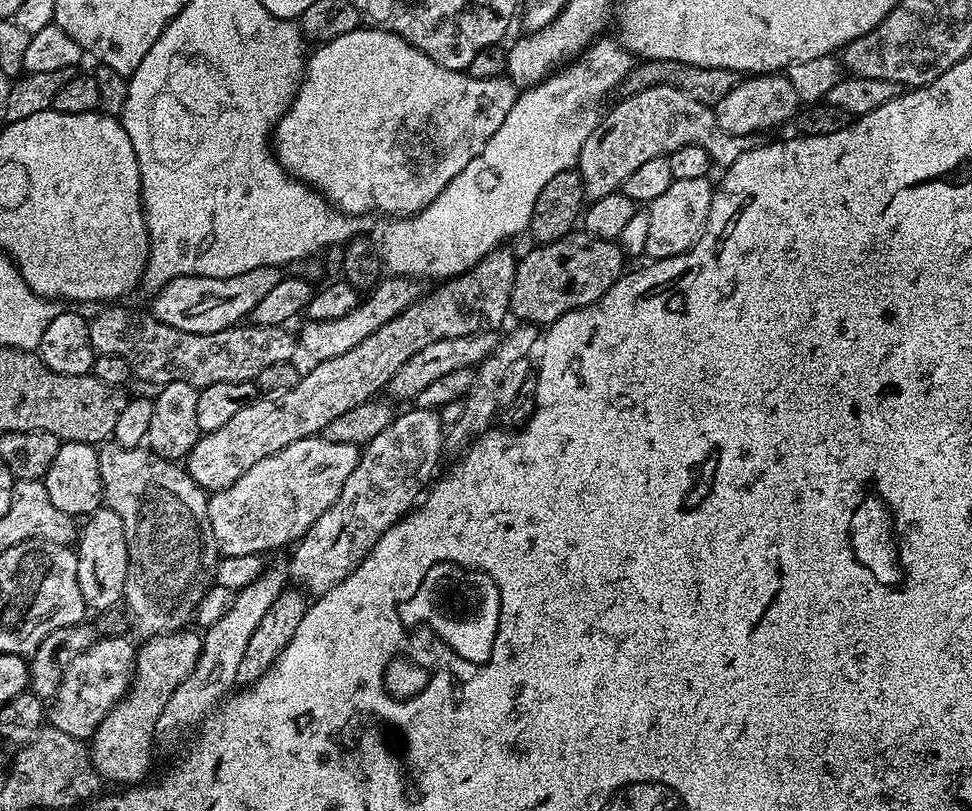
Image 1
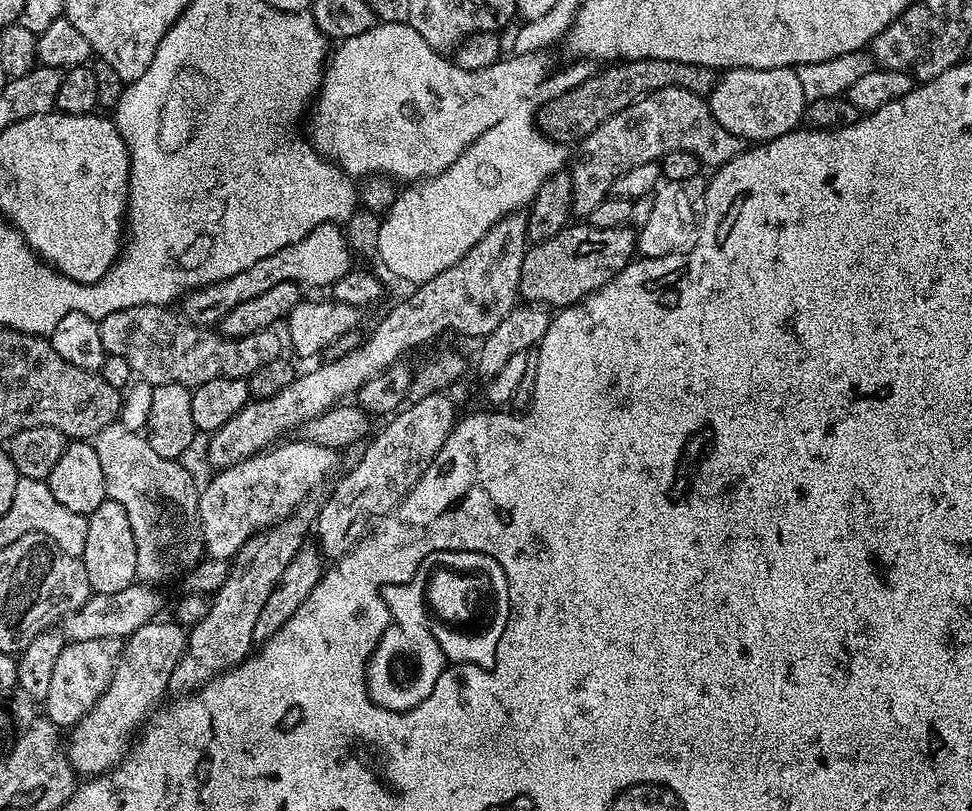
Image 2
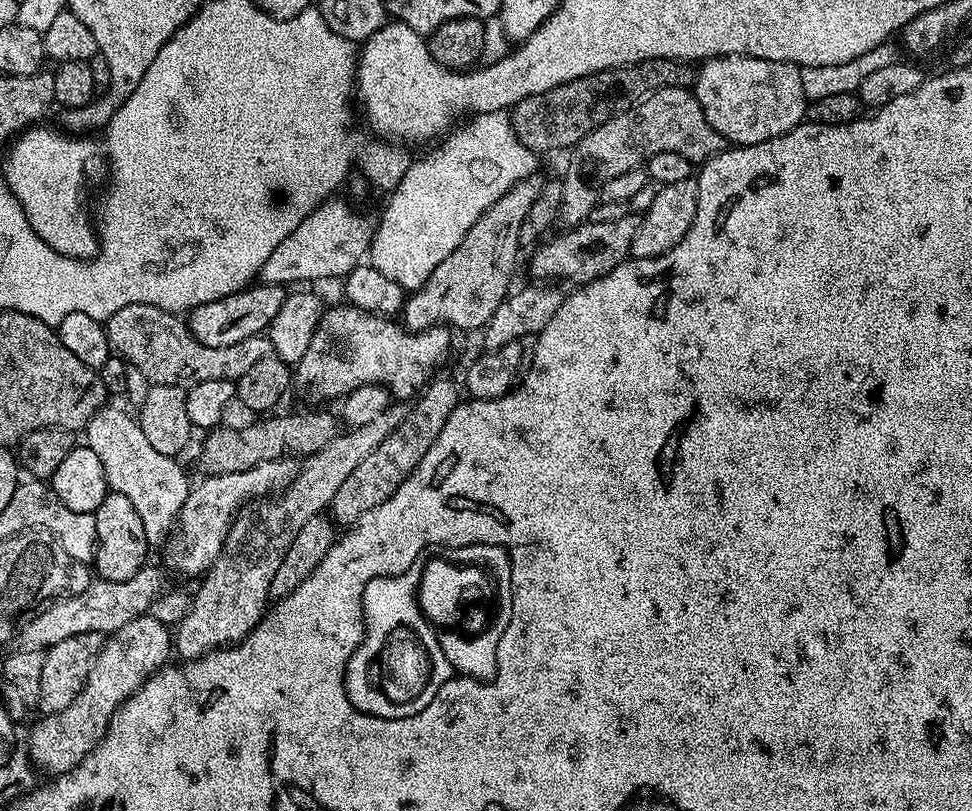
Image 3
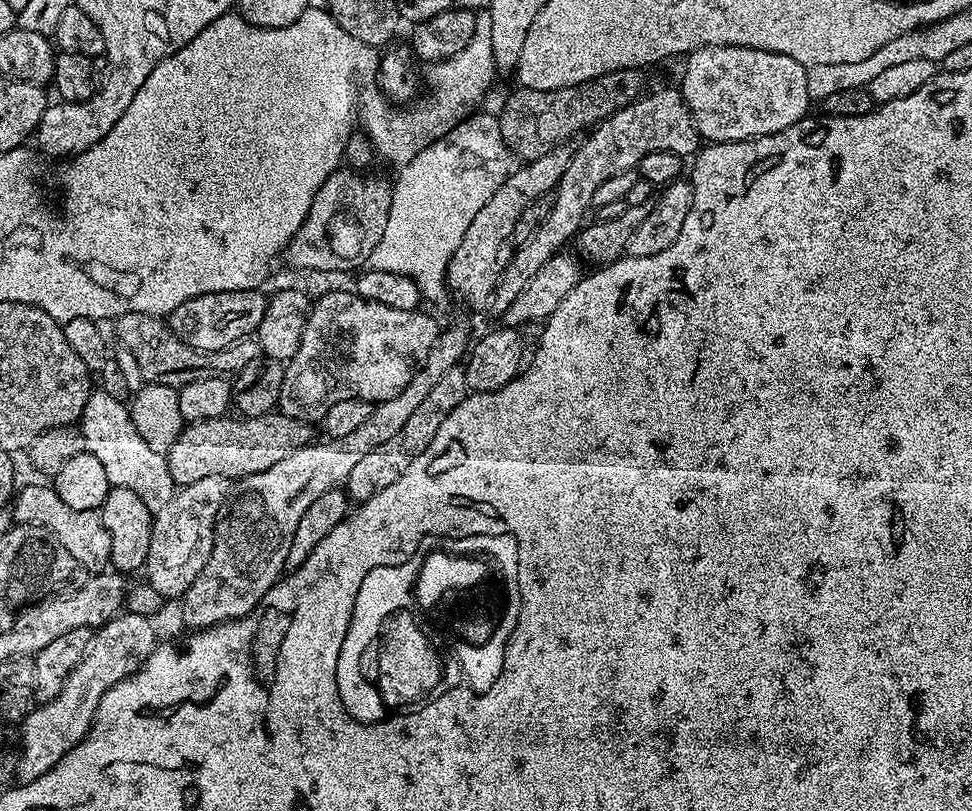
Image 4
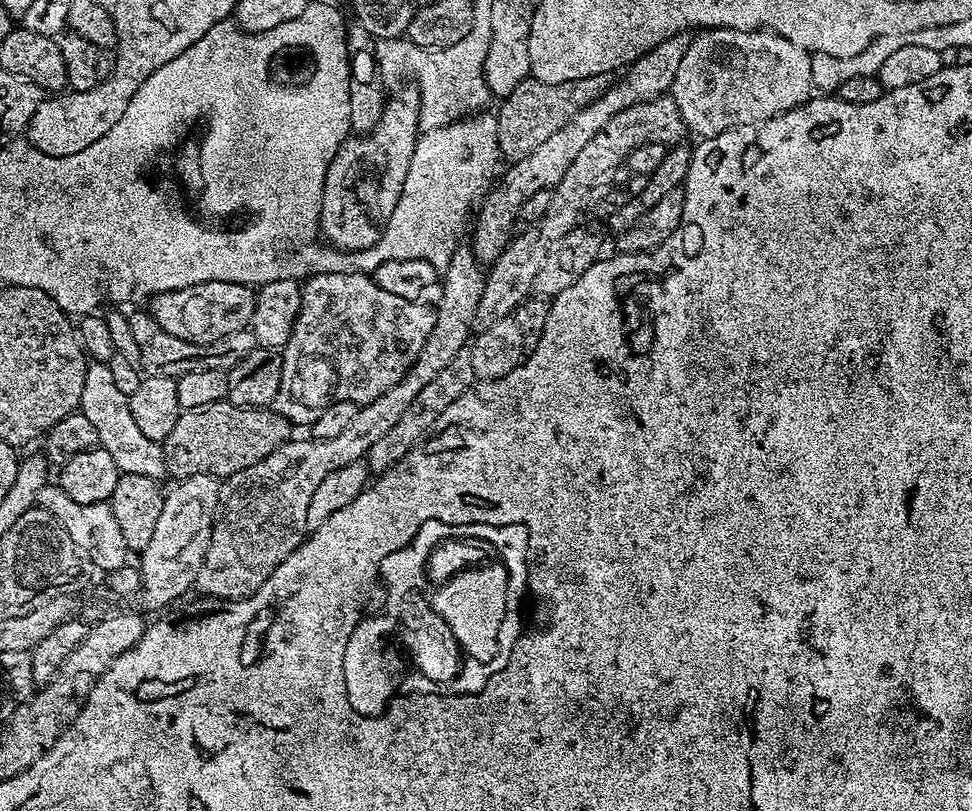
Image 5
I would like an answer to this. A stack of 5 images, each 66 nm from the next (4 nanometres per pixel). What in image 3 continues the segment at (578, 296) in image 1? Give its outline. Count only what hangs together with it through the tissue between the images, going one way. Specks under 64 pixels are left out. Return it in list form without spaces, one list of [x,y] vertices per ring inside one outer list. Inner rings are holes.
[[[631,212],[620,220],[602,223],[587,220],[576,228],[561,231],[562,234],[547,239],[531,253],[533,256],[530,260],[530,272],[534,276],[532,278],[544,282],[564,279],[579,286],[604,277],[629,257],[633,240],[640,229],[640,222],[641,217]]]

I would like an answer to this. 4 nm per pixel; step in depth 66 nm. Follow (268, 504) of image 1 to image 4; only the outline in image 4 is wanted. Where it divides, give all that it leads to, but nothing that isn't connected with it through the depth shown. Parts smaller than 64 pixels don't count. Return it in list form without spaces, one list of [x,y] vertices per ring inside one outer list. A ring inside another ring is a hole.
[[[223,476],[202,478],[193,484],[185,484],[173,495],[166,506],[155,513],[150,534],[148,557],[143,571],[148,572],[146,583],[164,598],[183,597],[194,578],[202,574],[210,558],[214,542],[216,517],[220,515],[230,495],[230,484]]]

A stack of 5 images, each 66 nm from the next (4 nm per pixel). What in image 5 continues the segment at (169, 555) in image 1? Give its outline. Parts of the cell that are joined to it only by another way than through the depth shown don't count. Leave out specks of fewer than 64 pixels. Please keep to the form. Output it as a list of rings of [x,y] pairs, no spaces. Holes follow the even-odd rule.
[[[92,362],[85,367],[82,398],[80,399],[78,409],[79,415],[86,417],[90,422],[90,426],[96,432],[99,447],[110,454],[110,458],[114,460],[117,469],[119,469],[121,473],[129,476],[159,477],[159,472],[163,473],[165,471],[161,445],[146,438],[146,436],[134,426],[134,420],[130,418],[127,395],[124,390],[121,391],[119,386],[114,384],[112,372],[108,367],[109,365],[104,362]]]

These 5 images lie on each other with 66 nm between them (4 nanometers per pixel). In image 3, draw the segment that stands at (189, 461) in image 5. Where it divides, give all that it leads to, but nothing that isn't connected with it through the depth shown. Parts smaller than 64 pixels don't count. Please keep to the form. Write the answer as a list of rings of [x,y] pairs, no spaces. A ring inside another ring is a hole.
[[[292,412],[289,416],[269,415],[260,418],[257,424],[248,424],[245,428],[221,426],[211,429],[204,440],[204,449],[200,452],[200,464],[205,473],[221,476],[231,472],[250,470],[262,462],[283,460],[285,458],[307,458],[320,452],[334,438],[341,435],[342,424],[337,413],[332,412]]]

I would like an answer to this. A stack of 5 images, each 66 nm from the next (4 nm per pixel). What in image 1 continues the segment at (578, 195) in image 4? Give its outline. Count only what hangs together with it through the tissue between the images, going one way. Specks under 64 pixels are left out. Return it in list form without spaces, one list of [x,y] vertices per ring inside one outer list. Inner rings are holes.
[[[654,86],[623,98],[625,100],[614,105],[612,113],[609,116],[607,113],[596,125],[580,151],[578,171],[585,197],[592,202],[621,191],[626,178],[650,158],[668,156],[682,146],[702,146],[702,150],[710,154],[713,165],[720,167],[721,164],[721,169],[727,170],[742,154],[766,143],[760,134],[735,136],[722,130],[709,105],[690,98],[690,94],[682,94],[682,90],[674,90],[674,86]]]

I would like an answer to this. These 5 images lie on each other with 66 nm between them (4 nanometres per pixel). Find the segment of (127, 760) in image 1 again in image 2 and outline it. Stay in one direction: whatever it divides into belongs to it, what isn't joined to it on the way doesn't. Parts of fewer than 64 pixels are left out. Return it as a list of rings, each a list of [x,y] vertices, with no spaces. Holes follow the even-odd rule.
[[[177,622],[160,623],[142,626],[124,640],[124,650],[116,663],[110,686],[95,706],[67,733],[68,760],[81,777],[91,778],[115,768],[128,755],[138,729],[165,699],[163,696],[164,692],[169,691],[170,678],[188,648],[188,632]]]

